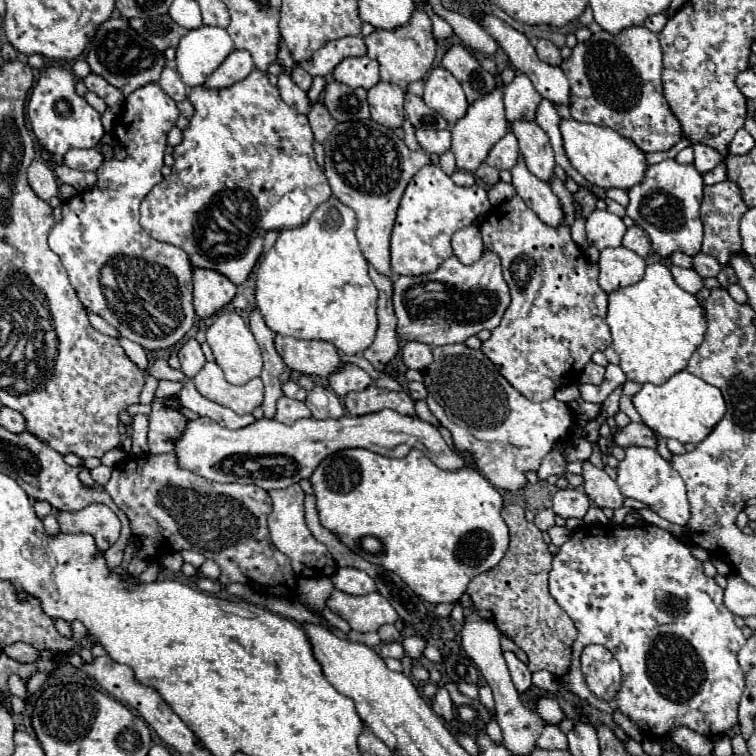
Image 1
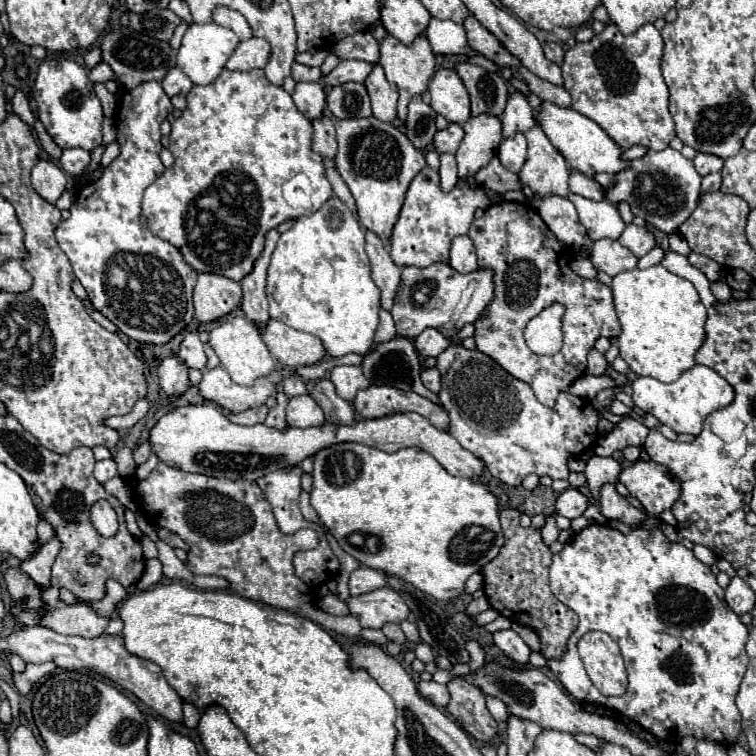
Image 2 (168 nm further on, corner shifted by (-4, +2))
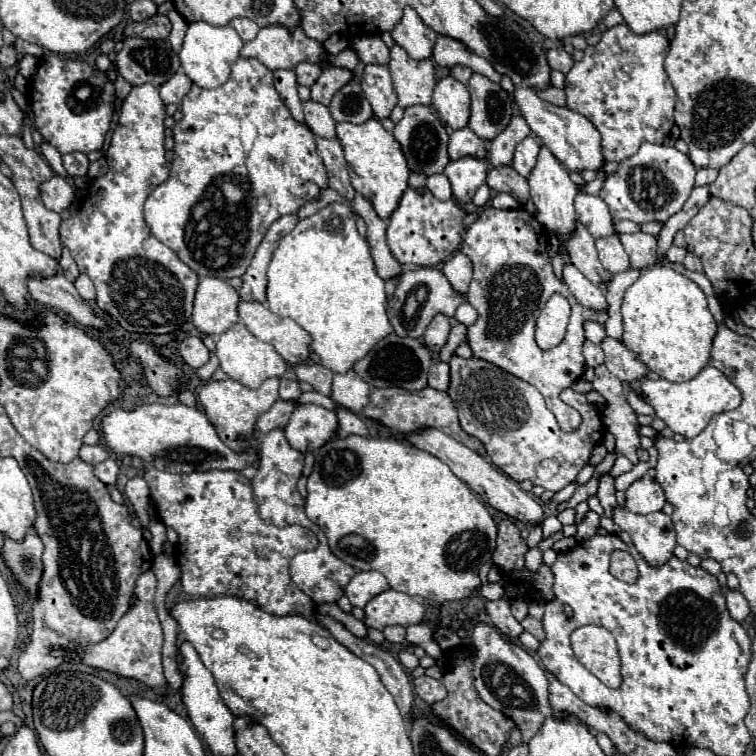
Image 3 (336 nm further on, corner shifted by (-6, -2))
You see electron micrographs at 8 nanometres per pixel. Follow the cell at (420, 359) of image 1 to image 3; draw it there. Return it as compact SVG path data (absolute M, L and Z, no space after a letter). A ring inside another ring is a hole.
M434 316L434 320L430 322L426 334L424 334L424 344L434 352L438 354L440 348L446 344L448 340L448 334L450 334L450 318L448 316Z

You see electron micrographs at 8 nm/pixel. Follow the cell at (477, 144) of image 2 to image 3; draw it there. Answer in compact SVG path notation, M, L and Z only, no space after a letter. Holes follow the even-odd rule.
M460 158L456 162L450 162L444 170L452 184L454 200L460 204L468 204L476 190L486 182L488 174L488 160L476 160L476 158Z

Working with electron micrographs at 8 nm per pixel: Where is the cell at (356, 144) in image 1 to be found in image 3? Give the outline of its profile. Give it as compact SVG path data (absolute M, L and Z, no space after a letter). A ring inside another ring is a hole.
M374 118L362 122L362 124L342 122L342 124L338 124L336 130L338 130L338 140L344 148L346 162L350 166L350 182L352 182L354 190L358 194L366 196L368 200L372 200L376 214L386 220L396 210L400 196L408 188L410 168L406 166L406 158L402 154L400 144Z

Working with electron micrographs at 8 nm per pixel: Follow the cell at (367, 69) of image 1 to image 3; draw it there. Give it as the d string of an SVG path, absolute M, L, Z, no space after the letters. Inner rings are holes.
M338 66L324 68L320 78L310 88L312 90L312 100L328 106L332 96L334 96L334 92L338 92L350 78L352 78L352 72L346 70L346 68L338 68Z

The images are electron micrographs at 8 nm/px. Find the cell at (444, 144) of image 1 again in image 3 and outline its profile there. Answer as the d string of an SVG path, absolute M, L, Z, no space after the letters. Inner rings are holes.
M462 128L462 130L454 130L450 134L448 154L450 154L450 160L460 160L466 156L484 160L488 156L488 144L484 140L480 140L478 136L474 136L474 132L470 132L470 128Z

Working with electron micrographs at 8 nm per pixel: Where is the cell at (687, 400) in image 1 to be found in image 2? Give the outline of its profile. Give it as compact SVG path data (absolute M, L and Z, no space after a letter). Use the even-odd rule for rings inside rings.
M700 364L686 370L678 380L670 384L660 382L656 378L638 378L632 384L632 390L634 390L632 400L642 412L656 416L662 424L670 426L676 434L692 434L692 436L698 436L702 432L702 424L706 416L728 406L734 400L732 386L722 376L718 376L712 368Z

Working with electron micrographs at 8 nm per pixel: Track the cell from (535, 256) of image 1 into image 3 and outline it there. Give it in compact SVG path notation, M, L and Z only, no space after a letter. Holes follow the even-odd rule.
M486 206L480 218L466 230L460 250L472 260L474 276L466 294L466 300L476 308L478 320L468 326L468 344L476 358L492 362L494 366L514 374L520 380L530 382L540 390L546 400L546 406L554 412L560 428L564 432L574 432L582 422L582 416L572 406L564 404L558 394L572 386L584 372L584 356L582 356L582 342L584 342L584 320L596 320L604 324L608 312L594 312L584 308L570 296L570 290L564 282L560 282L554 272L550 258L546 254L548 246L548 232L538 224L534 216L530 216L524 208L516 210L496 210ZM558 292L562 294L570 306L570 322L566 336L562 342L550 350L536 348L536 320L548 302L548 298Z

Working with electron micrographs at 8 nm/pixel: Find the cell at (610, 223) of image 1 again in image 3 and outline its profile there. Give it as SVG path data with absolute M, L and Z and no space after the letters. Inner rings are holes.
M578 194L574 200L576 206L576 216L578 222L594 236L610 236L614 234L614 224L610 210L606 208L606 202L600 196L590 196L590 194Z

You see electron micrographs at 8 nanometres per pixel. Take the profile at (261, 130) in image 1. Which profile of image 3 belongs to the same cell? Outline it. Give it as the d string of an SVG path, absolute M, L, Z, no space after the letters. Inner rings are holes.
M238 58L228 82L214 90L192 86L184 96L180 110L184 118L174 126L174 160L170 176L146 198L146 224L150 232L172 248L198 276L216 276L224 280L244 276L272 220L296 212L306 200L310 200L310 196L296 198L292 188L304 184L312 186L312 198L316 198L320 190L328 186L322 158L316 152L314 134L304 124L292 120L274 88L272 70L254 58Z

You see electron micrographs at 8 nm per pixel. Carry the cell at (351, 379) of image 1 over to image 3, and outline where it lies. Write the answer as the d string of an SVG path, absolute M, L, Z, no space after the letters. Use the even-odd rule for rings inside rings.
M350 370L346 374L334 374L330 396L340 406L360 414L362 408L366 408L366 404L370 404L368 392L370 392L370 386L354 370Z

